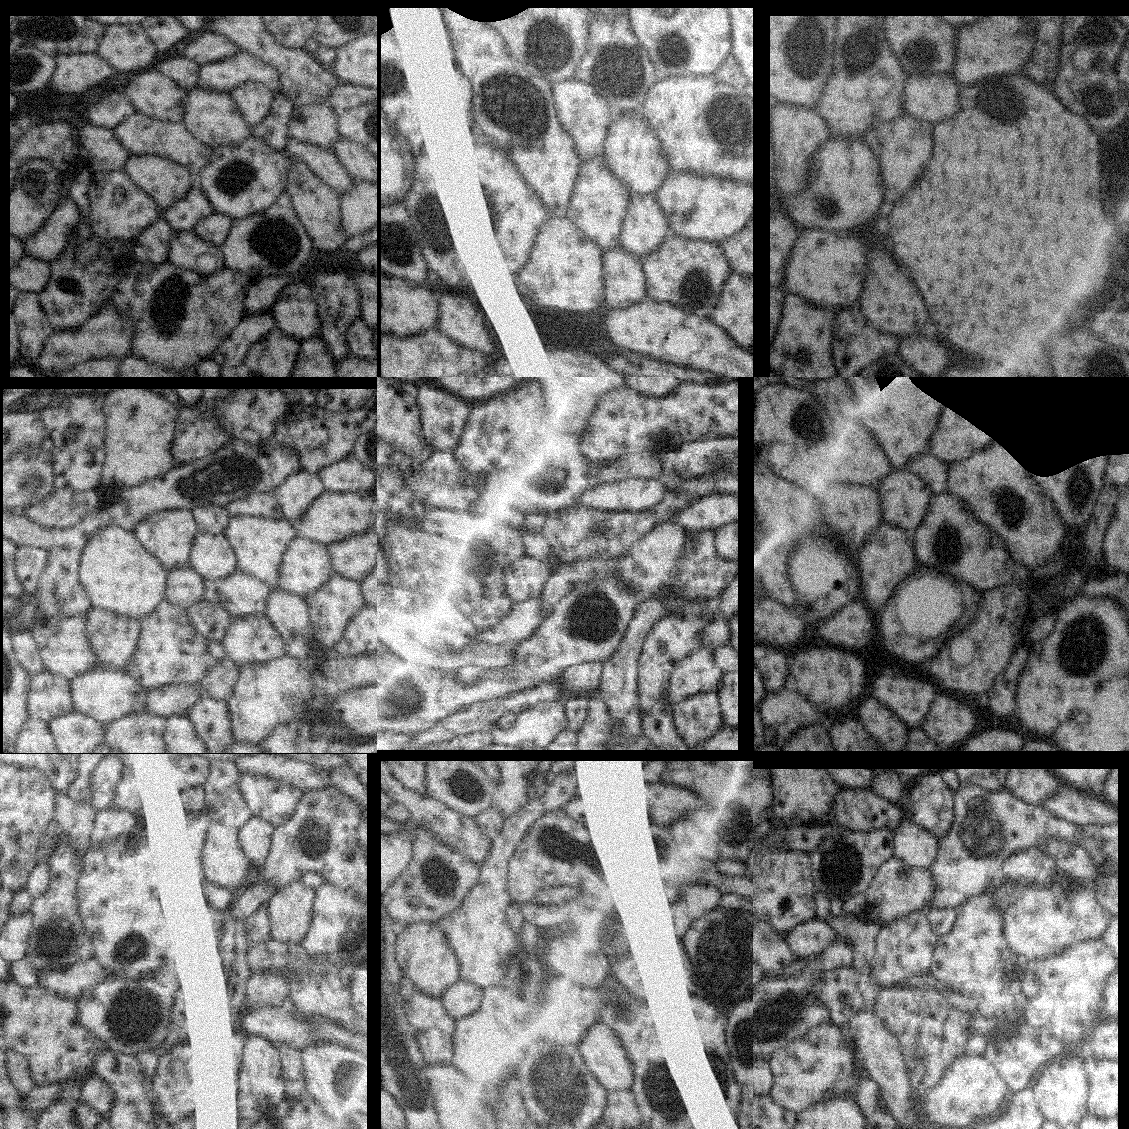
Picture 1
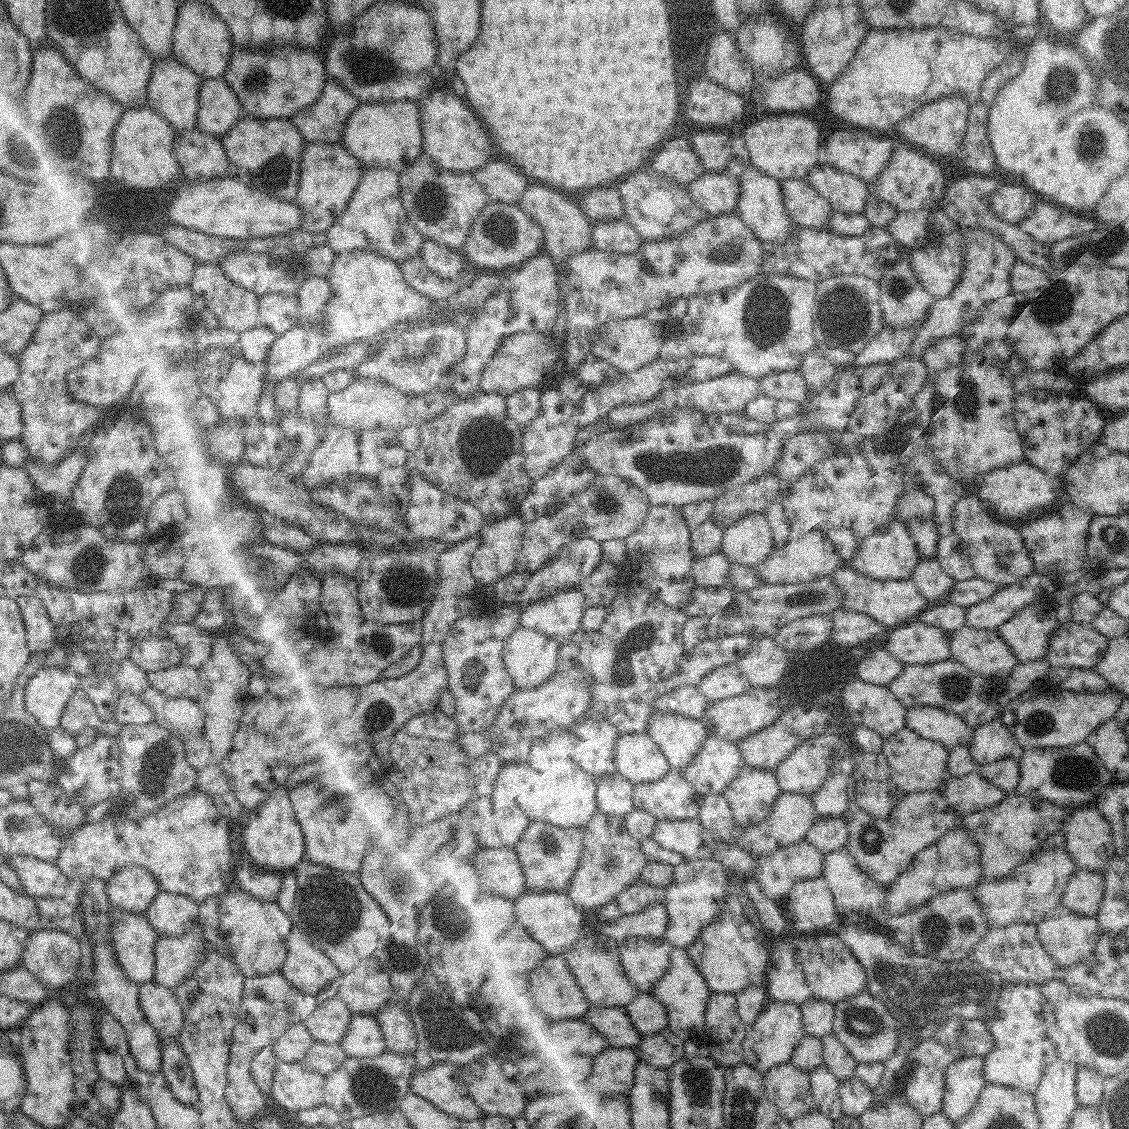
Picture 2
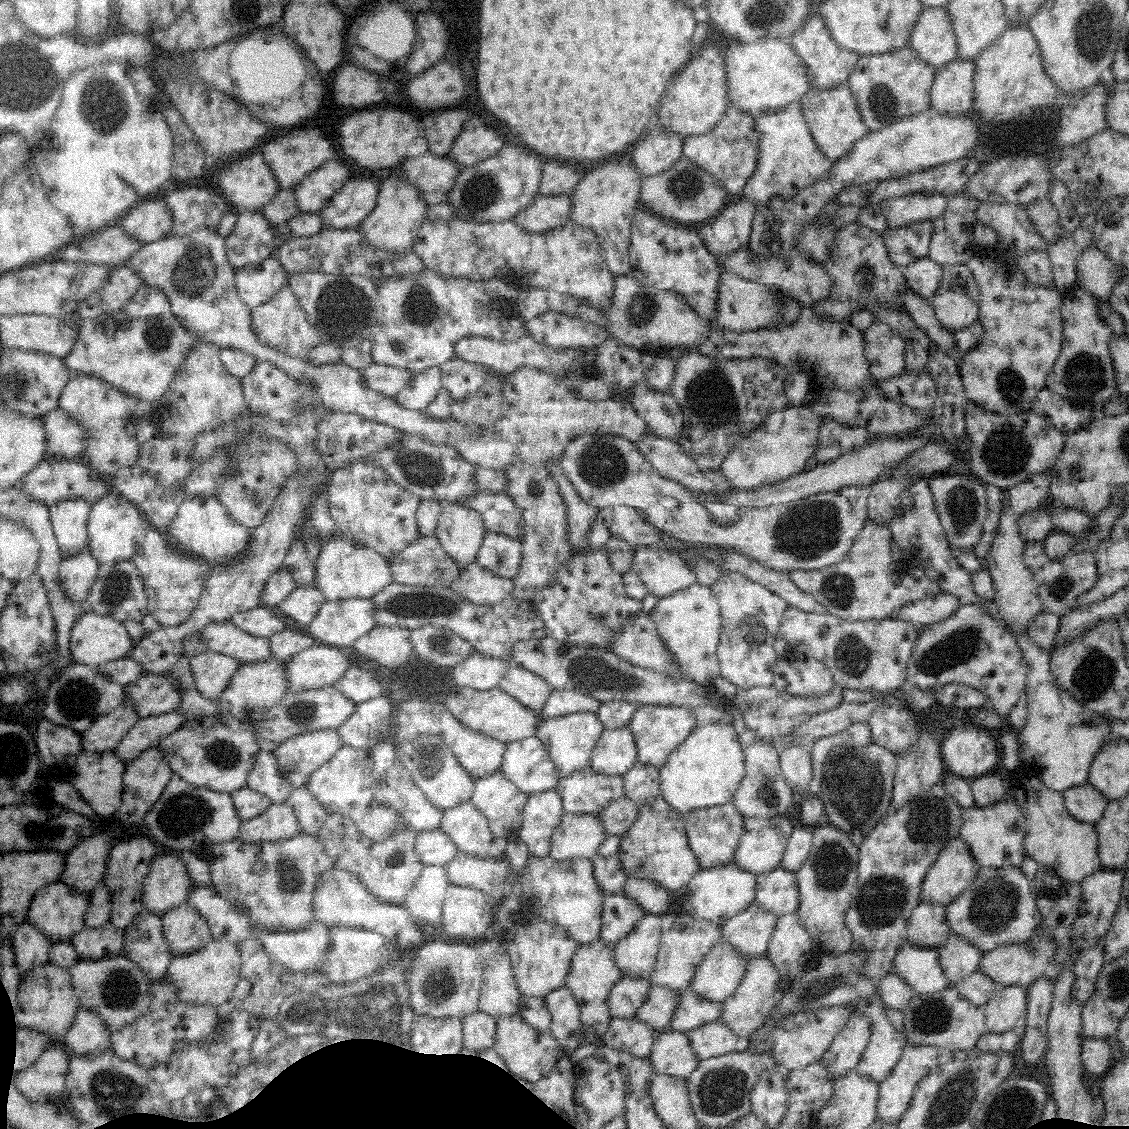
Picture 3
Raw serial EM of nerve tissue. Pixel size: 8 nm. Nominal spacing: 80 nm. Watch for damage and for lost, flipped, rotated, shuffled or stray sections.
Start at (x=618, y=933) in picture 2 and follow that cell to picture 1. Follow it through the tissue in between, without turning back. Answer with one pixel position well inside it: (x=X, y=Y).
(x=211, y=717)

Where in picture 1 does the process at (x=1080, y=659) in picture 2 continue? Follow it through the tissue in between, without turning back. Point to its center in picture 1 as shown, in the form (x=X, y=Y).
(x=319, y=125)

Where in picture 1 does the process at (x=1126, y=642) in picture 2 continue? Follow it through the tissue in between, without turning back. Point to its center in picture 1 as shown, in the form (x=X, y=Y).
(x=361, y=165)

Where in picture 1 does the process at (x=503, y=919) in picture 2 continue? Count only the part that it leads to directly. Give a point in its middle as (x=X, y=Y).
(x=50, y=697)

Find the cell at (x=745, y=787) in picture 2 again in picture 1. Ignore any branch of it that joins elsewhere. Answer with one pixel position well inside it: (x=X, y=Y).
(x=331, y=608)

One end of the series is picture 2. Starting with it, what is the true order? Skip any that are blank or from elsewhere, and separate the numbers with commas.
2, 3, 1

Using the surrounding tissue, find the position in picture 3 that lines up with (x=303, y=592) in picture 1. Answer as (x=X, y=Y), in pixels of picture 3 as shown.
(x=523, y=789)

